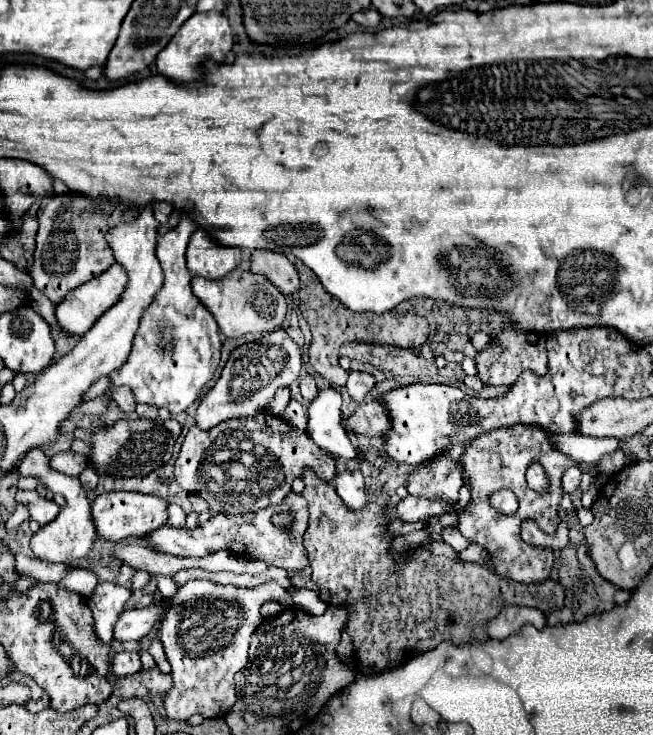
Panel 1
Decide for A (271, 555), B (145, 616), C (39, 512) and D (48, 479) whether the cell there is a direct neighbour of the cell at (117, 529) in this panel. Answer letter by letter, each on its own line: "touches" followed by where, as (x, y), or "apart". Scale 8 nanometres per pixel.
A: touches (154, 530)
B: apart
C: apart
D: touches (92, 517)

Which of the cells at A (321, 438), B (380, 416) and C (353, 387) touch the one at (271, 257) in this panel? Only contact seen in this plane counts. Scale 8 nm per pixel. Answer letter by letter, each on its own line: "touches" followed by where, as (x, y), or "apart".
A: apart
B: apart
C: apart

